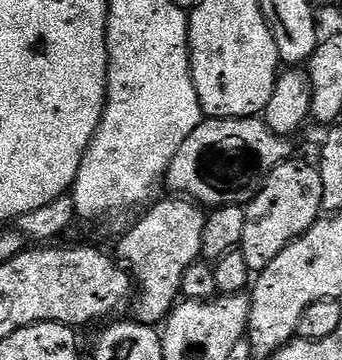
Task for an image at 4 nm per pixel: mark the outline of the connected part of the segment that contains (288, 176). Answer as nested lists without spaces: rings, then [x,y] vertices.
[[[291,158],[277,164],[272,171],[266,175],[266,181],[258,189],[253,200],[245,205],[246,217],[244,218],[244,232],[240,243],[240,250],[244,254],[244,262],[248,262],[251,268],[253,264],[263,264],[265,268],[284,246],[288,246],[297,236],[303,236],[314,223],[323,215],[324,209],[322,199],[324,198],[324,182],[320,182],[320,174],[313,163],[305,164],[302,160]]]

